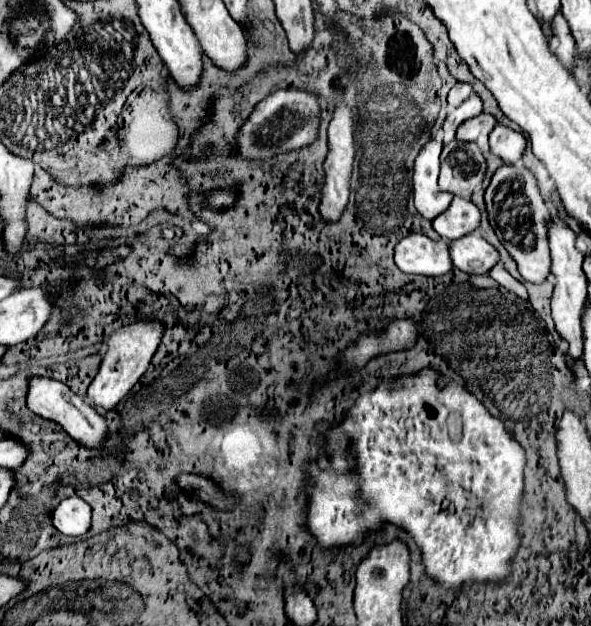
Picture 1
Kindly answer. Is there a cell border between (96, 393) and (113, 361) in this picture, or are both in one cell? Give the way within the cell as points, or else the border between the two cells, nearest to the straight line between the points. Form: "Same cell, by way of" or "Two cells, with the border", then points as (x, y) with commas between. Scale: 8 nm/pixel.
Same cell, by way of (104, 369)

